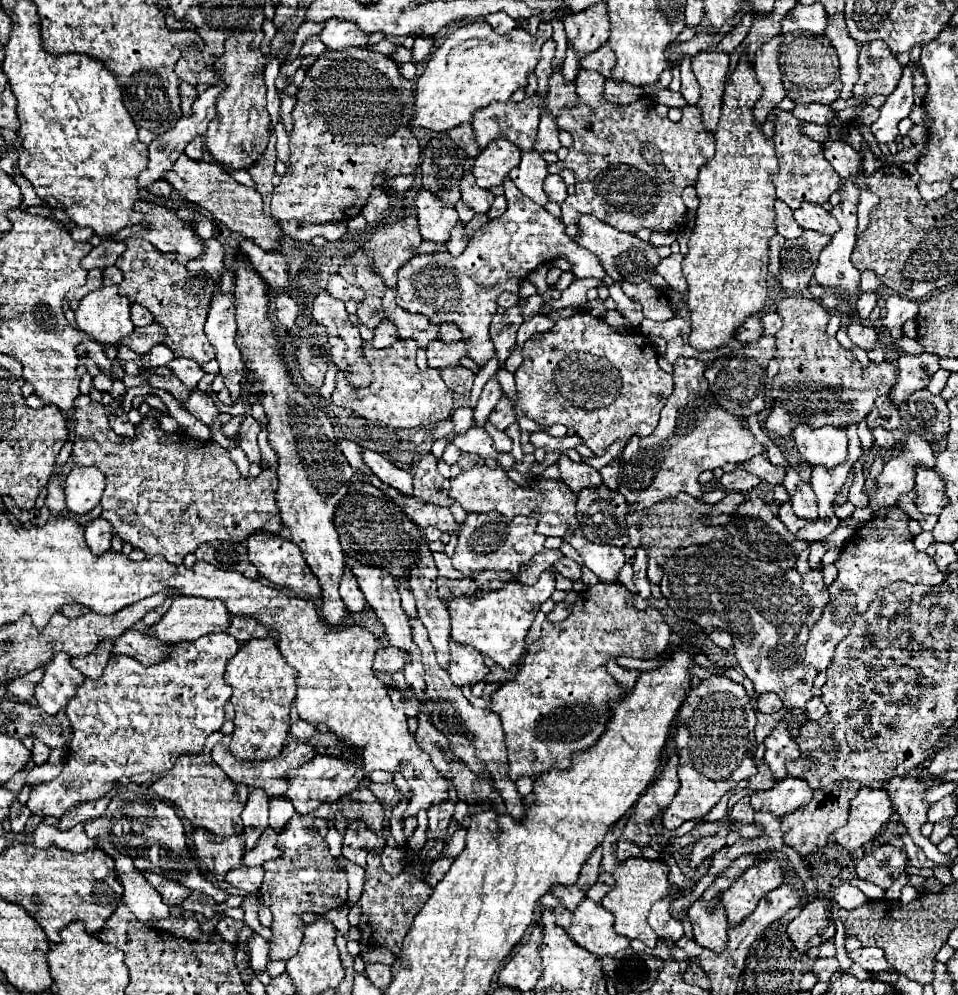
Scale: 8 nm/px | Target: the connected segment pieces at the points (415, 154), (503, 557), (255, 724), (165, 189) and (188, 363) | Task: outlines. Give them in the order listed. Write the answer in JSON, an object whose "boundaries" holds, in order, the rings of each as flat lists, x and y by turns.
{"boundaries":[[[349,47,343,51,325,51,317,57,317,61,307,69,305,81,301,85,301,91,297,93,297,105,293,111,293,119,295,119,295,127,291,133,291,169,293,173,285,173,281,183,275,187,273,191,273,199,271,199,271,215,279,221,305,221,305,223,331,223,331,221,349,221,351,217,359,215,361,209,367,203,367,197,371,195,371,181,377,173,385,173,385,177,397,177,397,175,409,175,415,173,415,169,419,167,419,143,411,133,409,121,415,113,415,97,413,97,413,83,407,81,401,73,399,73,399,65,389,59,387,55,369,51,365,47]],[[495,511,483,515,469,513,467,521,461,525,453,567,463,575,471,575,471,571,509,571,513,577,517,577,521,565,543,549,545,537,535,533,535,527,537,521,533,517,505,519]],[[251,639,243,643,237,655,227,663,225,681,233,689,233,707,235,707,235,731,229,743,229,751,239,761,255,761,255,759,273,759,277,757,289,733,289,711,295,699,297,671,287,665,275,641,267,639]],[[159,179,159,181,155,181,153,185,149,185,147,191,149,191,151,195,155,195,155,197,165,197,165,199,173,193,173,191,171,191,171,185,169,185,165,179]],[[179,357,179,359,173,359,171,363,167,363,167,367,173,371,173,375,183,381,187,387,195,387,201,379,203,379,203,369,193,361,193,359,185,359,185,357]]]}

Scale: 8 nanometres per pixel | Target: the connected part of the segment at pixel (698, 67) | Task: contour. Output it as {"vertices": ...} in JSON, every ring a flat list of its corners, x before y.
{"vertices":[[699,51,691,59,691,69,701,85,699,109,703,113,703,125,713,131,721,113,723,81,729,67,729,55,723,51]]}

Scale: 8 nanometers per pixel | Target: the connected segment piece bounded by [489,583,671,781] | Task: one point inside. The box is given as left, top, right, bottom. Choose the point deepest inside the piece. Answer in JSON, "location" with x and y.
{"location":[566,670]}

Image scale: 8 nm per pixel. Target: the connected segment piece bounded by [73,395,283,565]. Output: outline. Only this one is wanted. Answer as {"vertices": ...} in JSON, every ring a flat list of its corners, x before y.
{"vertices":[[79,395,75,399,75,421,73,463,79,467,93,465,107,475,107,487,101,497,101,517,113,525,113,533,131,543,135,549,145,551,147,557,163,555,169,563,181,565,187,553,195,553,201,543,209,543,213,539,243,543,259,529,281,533,283,523,275,503,275,491,279,483,275,479,275,469,265,469,257,479,245,479,239,475,227,449,213,441,189,439,183,431,167,433,161,429,157,417,143,417,143,421,137,425,137,441,119,437,107,423,105,407,91,401,87,395]]}

